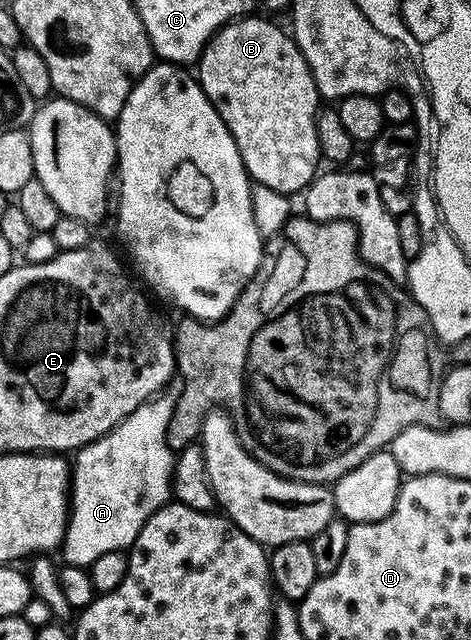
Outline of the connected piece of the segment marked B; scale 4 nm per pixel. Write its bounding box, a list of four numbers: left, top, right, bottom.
[198,18,322,197]

